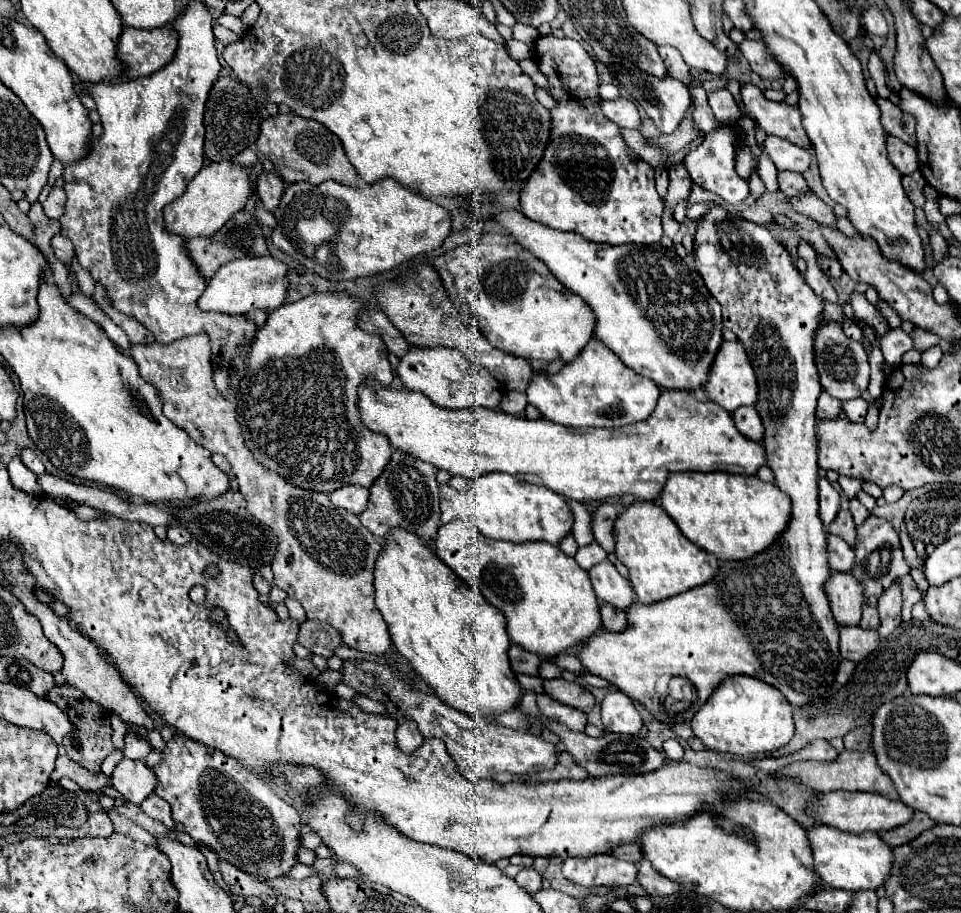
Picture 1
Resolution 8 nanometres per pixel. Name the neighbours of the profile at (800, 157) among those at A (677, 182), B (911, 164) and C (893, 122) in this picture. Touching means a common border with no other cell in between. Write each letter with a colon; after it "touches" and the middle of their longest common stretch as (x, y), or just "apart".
A: apart
B: apart
C: apart

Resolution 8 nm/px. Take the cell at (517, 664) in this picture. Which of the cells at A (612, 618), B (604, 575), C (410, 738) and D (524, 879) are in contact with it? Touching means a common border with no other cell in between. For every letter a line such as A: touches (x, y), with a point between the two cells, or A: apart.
A: apart
B: apart
C: apart
D: apart

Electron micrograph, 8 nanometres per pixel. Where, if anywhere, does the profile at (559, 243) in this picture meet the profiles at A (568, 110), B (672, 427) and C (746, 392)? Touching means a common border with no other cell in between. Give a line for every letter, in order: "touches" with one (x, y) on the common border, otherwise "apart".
A: touches (582, 235)
B: touches (676, 389)
C: touches (712, 364)

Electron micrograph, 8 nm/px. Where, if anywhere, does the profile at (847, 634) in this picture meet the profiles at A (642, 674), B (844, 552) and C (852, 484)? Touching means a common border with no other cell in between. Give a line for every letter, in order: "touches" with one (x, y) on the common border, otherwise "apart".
A: touches (838, 643)
B: apart
C: apart

